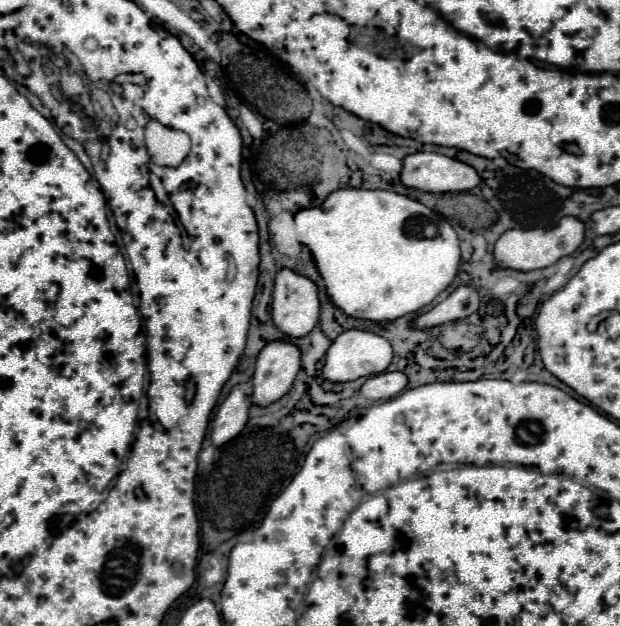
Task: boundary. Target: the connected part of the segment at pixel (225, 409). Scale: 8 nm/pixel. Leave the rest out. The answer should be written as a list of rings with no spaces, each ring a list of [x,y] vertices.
[[[235,385],[227,395],[227,399],[217,407],[217,413],[211,423],[211,441],[215,445],[221,445],[237,437],[245,427],[247,417],[249,417],[249,397],[239,385]]]

